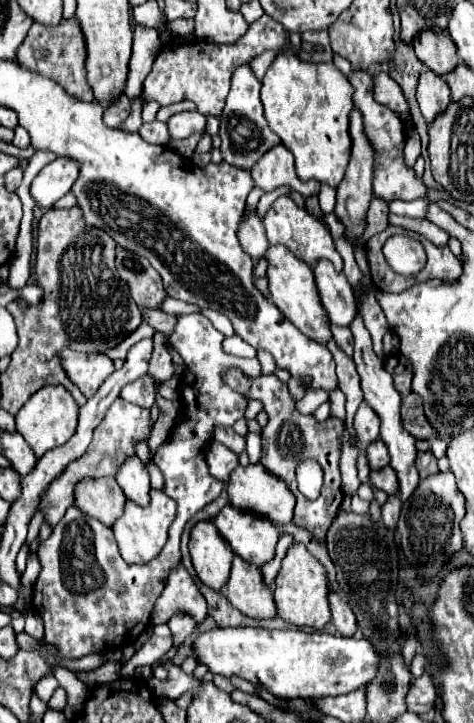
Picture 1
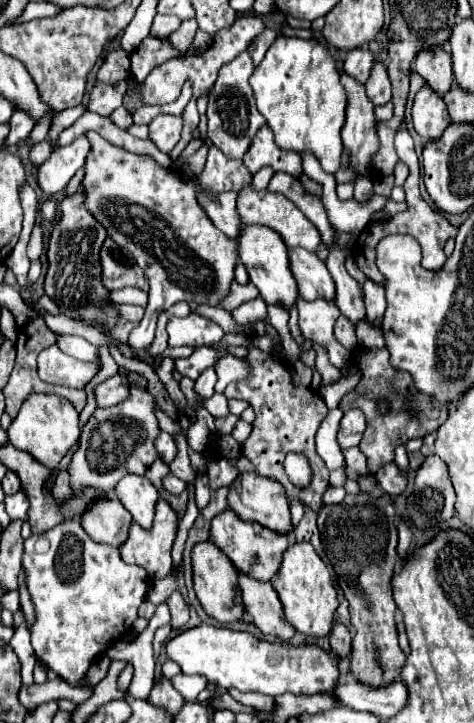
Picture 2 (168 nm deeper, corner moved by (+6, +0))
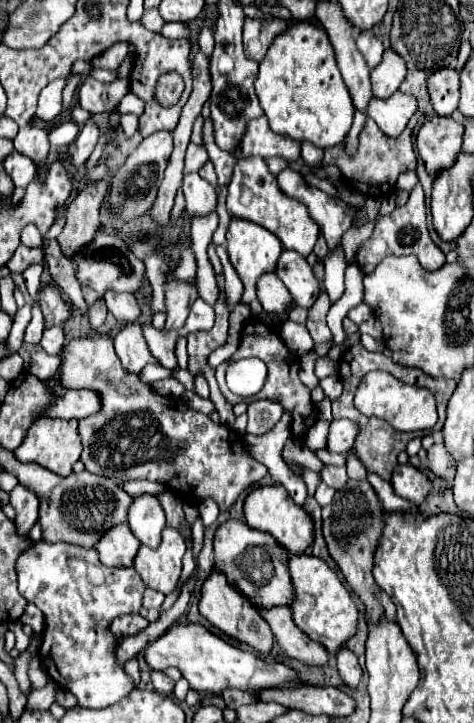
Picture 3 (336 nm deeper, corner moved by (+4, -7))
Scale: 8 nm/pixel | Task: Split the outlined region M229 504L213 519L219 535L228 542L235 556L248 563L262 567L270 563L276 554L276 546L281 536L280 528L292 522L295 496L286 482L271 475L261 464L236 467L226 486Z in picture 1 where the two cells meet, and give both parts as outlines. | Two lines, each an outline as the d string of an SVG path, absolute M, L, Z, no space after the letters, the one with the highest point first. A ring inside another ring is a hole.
M248 464L246 467L236 467L231 473L226 490L229 504L237 509L244 509L244 511L262 515L263 518L269 519L271 523L274 523L279 528L292 522L296 504L294 494L288 489L286 482L268 473L261 464Z
M225 505L213 519L219 535L228 542L235 556L238 556L248 563L257 567L262 567L270 563L276 554L276 546L281 536L281 530L271 523L269 519L263 518L262 515L256 515L244 509L237 509L233 505Z

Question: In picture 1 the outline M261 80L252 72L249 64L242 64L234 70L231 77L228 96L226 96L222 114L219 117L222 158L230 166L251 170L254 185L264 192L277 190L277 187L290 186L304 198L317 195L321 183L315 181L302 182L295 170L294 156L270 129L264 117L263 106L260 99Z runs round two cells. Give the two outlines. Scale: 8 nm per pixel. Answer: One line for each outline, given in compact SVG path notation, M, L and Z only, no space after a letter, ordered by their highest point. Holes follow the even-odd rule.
M242 64L234 70L231 77L228 96L226 96L222 114L219 117L222 158L230 166L251 170L269 149L281 144L278 135L270 129L264 117L263 106L260 99L261 80L252 72L249 64Z
M283 144L272 147L251 169L254 185L264 192L277 190L277 187L290 186L304 198L317 195L321 183L302 182L295 170L294 156Z

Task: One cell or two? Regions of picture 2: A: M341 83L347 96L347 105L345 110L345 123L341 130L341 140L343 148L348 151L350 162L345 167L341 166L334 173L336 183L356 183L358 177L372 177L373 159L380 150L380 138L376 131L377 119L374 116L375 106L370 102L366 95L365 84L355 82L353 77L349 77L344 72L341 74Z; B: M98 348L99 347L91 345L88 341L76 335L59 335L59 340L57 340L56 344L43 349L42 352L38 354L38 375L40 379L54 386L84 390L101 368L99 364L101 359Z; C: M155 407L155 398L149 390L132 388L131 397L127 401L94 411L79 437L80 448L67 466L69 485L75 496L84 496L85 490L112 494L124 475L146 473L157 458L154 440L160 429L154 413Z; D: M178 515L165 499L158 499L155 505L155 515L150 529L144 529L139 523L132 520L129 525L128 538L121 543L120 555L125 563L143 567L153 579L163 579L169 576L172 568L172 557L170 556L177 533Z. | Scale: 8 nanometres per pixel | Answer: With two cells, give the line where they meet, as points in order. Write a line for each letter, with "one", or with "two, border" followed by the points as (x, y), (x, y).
A: one
B: two, border (55, 345), (78, 359), (98, 363)
C: one
D: one

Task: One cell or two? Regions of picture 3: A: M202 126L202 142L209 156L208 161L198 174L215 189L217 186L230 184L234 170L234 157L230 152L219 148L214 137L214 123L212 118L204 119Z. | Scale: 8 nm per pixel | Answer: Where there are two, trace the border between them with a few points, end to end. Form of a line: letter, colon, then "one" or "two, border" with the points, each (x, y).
A: two, border (209, 159), (214, 166), (218, 185)

